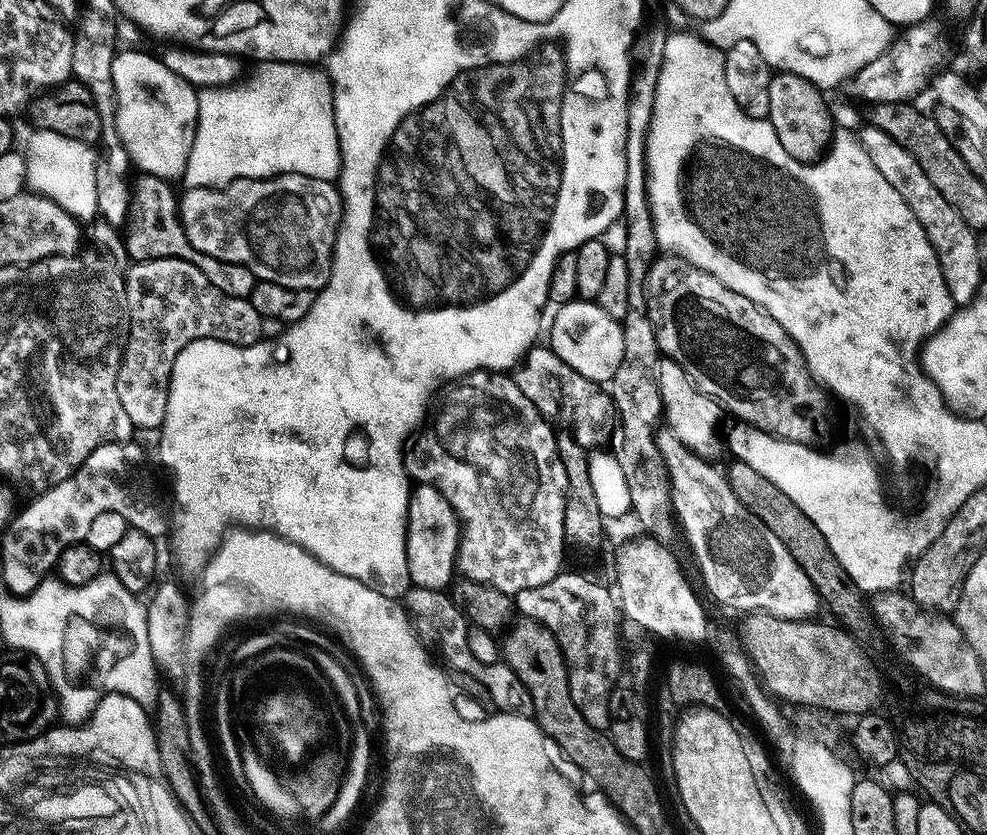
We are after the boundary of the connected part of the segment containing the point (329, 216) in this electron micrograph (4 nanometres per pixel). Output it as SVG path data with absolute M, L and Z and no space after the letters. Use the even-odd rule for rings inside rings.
M286 174L265 176L263 180L235 180L222 188L185 187L183 191L178 196L180 221L194 250L222 262L238 262L238 266L246 266L246 270L254 273L257 280L278 282L278 286L298 290L328 287L332 249L336 246L336 235L344 218L342 192L333 181Z

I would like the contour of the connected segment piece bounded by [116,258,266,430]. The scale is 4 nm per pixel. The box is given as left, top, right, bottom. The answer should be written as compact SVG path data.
M162 258L161 260L141 260L131 265L132 269L126 272L124 276L124 302L126 305L126 343L122 348L120 357L120 369L118 370L118 402L122 402L122 407L126 409L126 415L130 418L133 429L152 428L159 429L166 418L166 406L168 405L168 380L172 377L174 370L174 362L178 358L178 354L182 354L182 350L190 342L195 340L221 340L227 344L234 346L250 346L251 344L261 343L262 337L265 335L264 327L266 321L263 316L258 314L258 310L254 310L251 299L243 300L242 298L230 298L230 294L222 294L222 290L218 290L218 286L214 286L214 282L210 282L210 278L206 278L206 274L202 274L202 270L198 270L198 266L194 266L185 260L175 260L174 258Z

